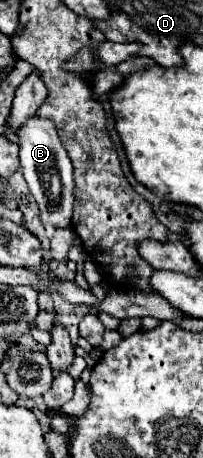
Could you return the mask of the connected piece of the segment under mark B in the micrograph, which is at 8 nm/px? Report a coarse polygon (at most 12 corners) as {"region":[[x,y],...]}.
{"region":[[56,125],[16,129],[20,169],[44,225],[68,227],[72,163]]}

